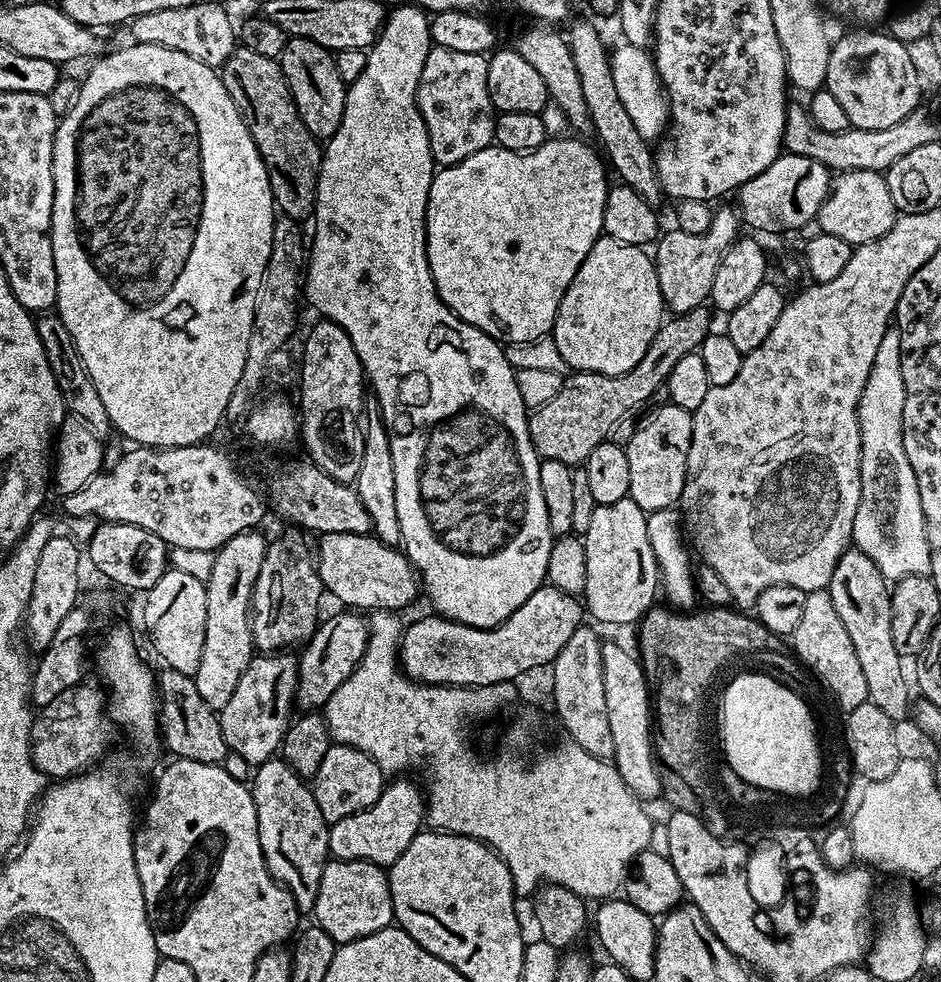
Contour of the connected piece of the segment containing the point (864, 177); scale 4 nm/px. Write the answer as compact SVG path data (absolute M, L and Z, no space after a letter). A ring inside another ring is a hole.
M850 170L841 172L832 181L828 197L822 202L820 213L815 218L819 231L835 234L853 246L865 244L874 238L882 238L897 218L894 198L890 198L890 186L885 173L874 170Z

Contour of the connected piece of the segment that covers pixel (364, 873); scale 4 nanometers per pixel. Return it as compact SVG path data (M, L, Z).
M329 859L318 882L315 916L315 923L330 934L337 945L351 944L366 934L389 927L394 917L387 871L365 860Z

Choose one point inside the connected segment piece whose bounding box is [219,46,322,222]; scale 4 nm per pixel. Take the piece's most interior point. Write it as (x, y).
(292, 156)

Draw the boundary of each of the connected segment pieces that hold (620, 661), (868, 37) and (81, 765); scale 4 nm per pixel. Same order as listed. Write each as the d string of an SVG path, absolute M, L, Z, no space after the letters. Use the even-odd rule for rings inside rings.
M604 642L600 650L602 686L606 690L606 718L610 722L610 735L614 738L612 760L629 790L641 801L649 802L660 792L661 769L654 755L654 713L644 667L633 653L631 656L620 644Z
M887 31L848 32L840 41L837 39L832 45L830 66L826 66L824 88L838 98L842 110L846 110L849 125L858 130L886 130L921 107L922 91L914 65L910 62L908 45L905 41L894 39Z
M81 682L70 686L70 690L62 690L50 706L39 709L32 717L32 729L28 745L30 746L30 758L34 762L37 770L46 778L59 782L68 779L69 776L78 776L81 772L87 772L89 768L99 765L104 756L104 751L108 748L108 743L112 740L114 725L108 719L106 711L106 700L96 688L91 688L88 682Z

